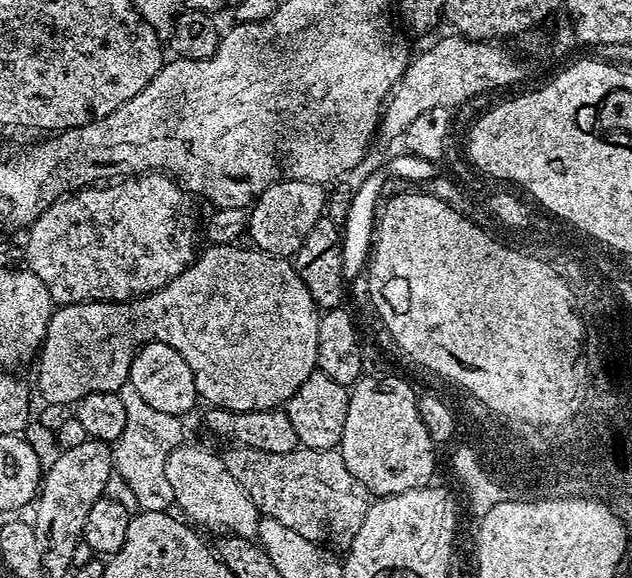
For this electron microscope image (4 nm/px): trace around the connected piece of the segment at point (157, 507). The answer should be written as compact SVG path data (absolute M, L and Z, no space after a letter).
M127 382L119 390L123 398L123 407L127 410L127 426L123 426L123 434L115 441L115 472L122 476L123 480L131 486L131 491L137 499L138 509L150 514L165 514L175 504L175 490L171 490L171 482L167 482L167 458L172 452L181 447L182 421L171 414L162 414L160 410L154 410L150 404Z

